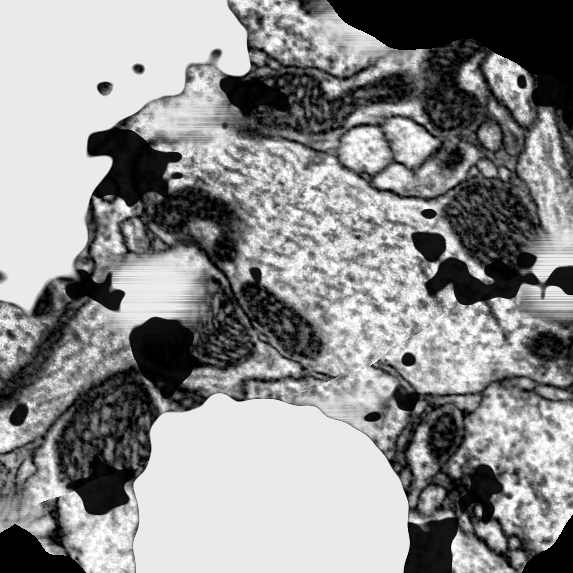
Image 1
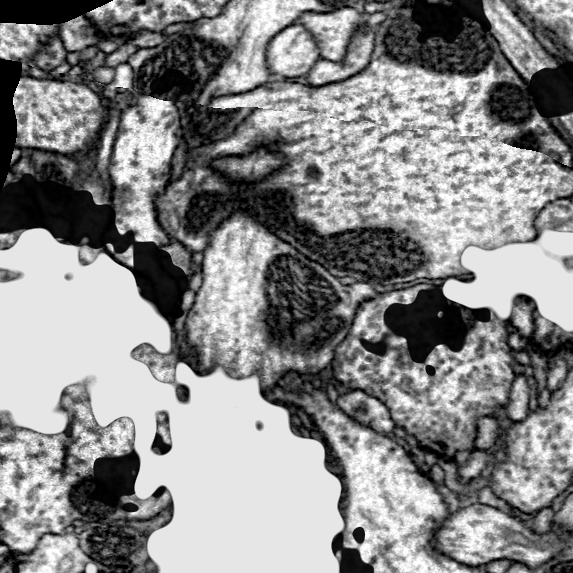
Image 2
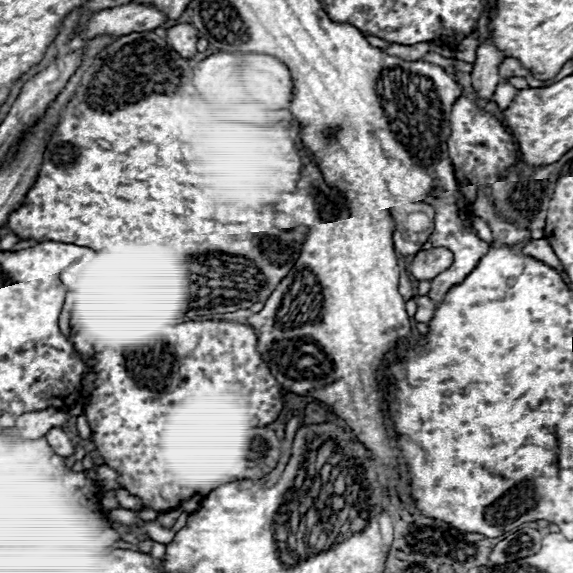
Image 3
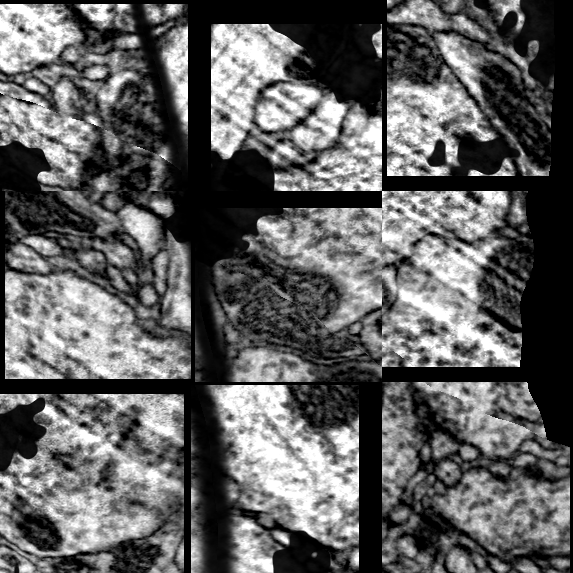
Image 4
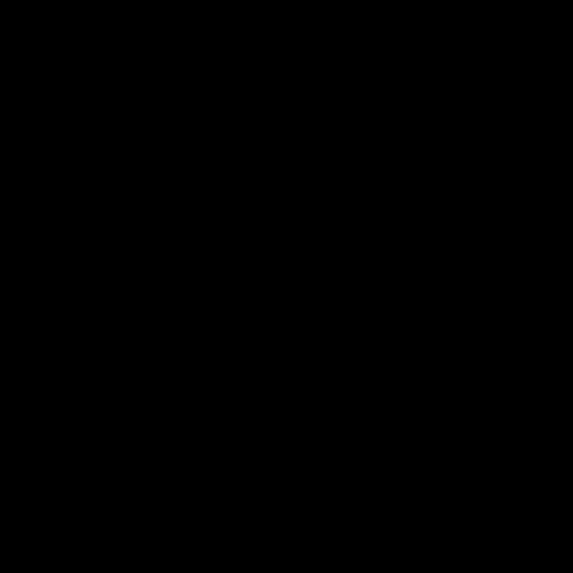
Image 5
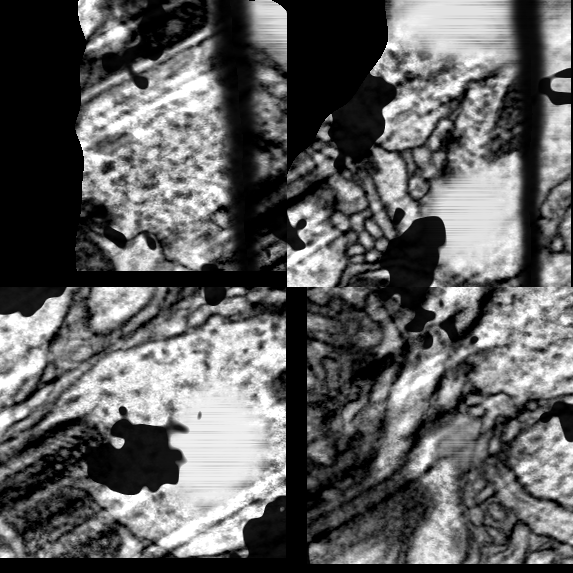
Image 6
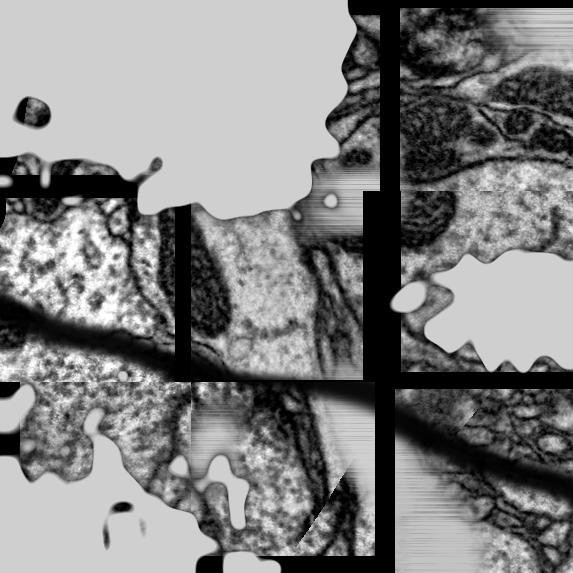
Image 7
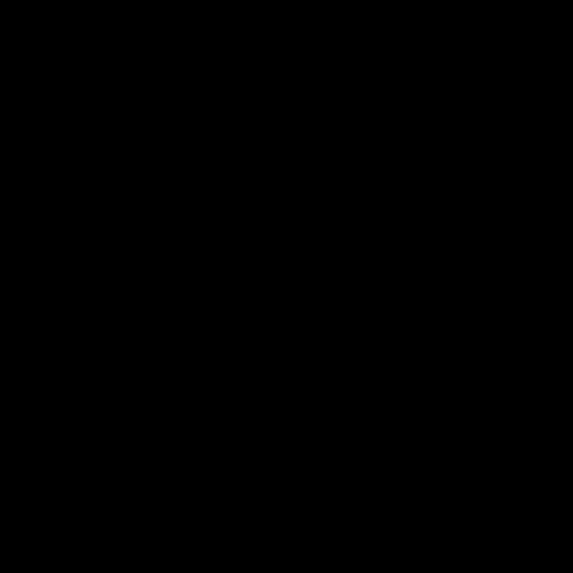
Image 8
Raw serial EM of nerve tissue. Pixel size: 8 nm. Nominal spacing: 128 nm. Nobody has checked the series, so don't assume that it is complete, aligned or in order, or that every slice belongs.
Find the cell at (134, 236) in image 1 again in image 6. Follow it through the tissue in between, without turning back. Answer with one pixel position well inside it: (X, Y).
(538, 559)

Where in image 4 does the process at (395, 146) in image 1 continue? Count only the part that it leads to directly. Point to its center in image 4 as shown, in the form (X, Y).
(320, 131)

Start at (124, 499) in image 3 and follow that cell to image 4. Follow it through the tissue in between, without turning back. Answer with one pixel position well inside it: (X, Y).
(401, 514)

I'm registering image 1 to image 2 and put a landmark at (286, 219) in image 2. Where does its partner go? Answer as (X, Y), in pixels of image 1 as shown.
(248, 253)

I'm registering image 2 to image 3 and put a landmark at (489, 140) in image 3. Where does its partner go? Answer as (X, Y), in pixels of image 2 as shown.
(133, 140)

